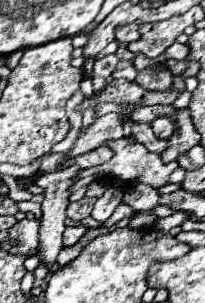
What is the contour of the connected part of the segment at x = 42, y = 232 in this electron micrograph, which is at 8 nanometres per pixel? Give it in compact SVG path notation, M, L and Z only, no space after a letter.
M77 166L65 168L61 172L43 174L35 180L37 186L43 188L43 202L41 202L41 226L39 226L39 258L47 266L49 274L53 274L53 266L57 254L61 252L61 234L65 230L65 208L69 204L67 188L73 184L75 174L79 172Z

